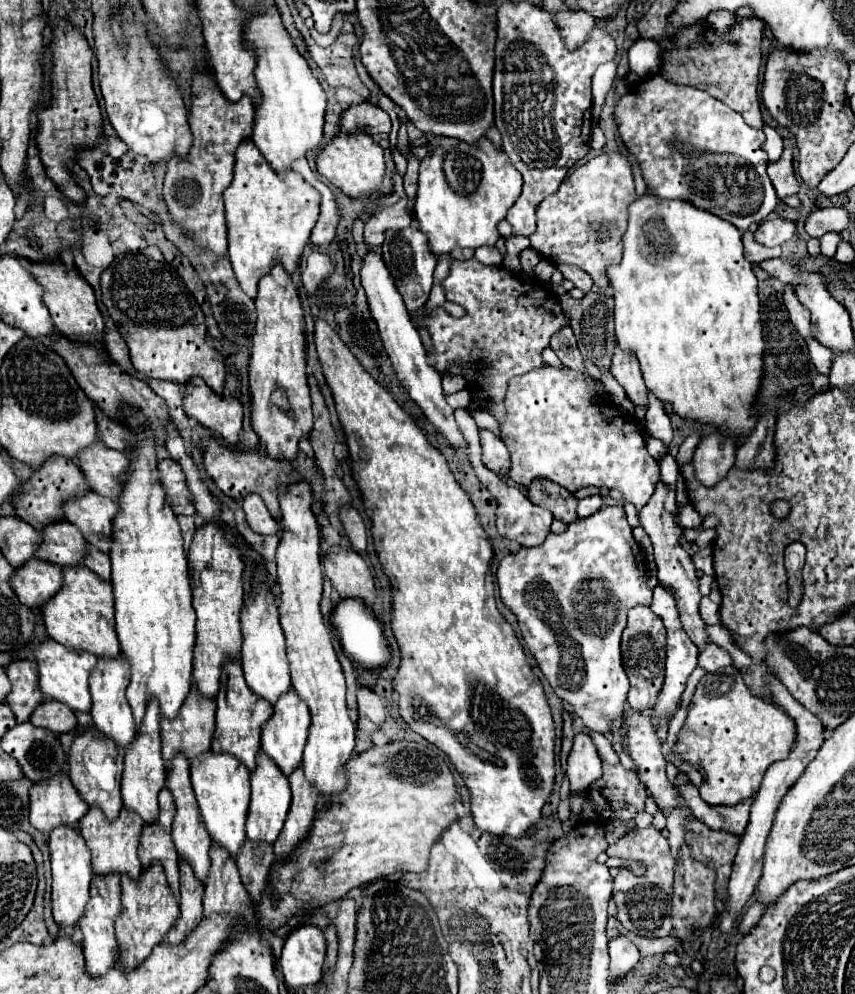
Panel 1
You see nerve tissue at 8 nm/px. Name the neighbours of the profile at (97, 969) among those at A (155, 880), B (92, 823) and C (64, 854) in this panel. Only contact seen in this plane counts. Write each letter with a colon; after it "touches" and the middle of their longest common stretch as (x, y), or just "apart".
A: touches (115, 920)
B: touches (108, 874)
C: touches (87, 901)

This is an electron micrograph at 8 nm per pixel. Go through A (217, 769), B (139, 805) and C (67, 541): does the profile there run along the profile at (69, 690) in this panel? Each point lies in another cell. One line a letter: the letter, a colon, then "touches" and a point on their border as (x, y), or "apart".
A: apart
B: apart
C: apart

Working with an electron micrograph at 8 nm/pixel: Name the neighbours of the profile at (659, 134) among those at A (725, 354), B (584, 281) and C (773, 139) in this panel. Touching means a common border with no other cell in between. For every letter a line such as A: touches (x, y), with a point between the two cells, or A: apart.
A: touches (697, 208)
B: apart
C: touches (763, 145)

